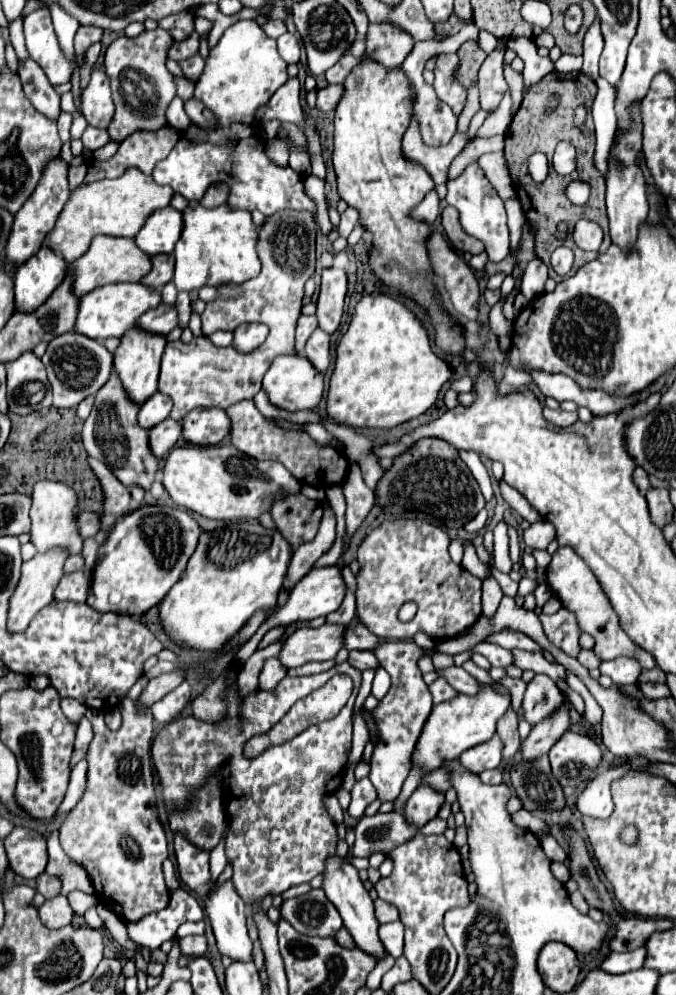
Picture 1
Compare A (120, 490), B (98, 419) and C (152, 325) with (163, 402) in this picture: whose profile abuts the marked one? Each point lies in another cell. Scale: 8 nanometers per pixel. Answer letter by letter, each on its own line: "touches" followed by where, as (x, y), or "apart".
A: apart
B: touches (137, 420)
C: apart

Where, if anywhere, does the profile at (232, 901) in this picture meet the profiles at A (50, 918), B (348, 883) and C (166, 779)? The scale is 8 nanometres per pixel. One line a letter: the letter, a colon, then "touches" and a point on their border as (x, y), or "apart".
A: apart
B: apart
C: touches (237, 893)

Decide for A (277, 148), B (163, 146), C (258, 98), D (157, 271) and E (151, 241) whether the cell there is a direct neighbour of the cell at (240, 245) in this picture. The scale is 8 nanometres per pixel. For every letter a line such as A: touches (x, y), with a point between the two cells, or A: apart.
A: apart
B: apart
C: touches (238, 208)
D: touches (174, 266)
E: touches (181, 231)

